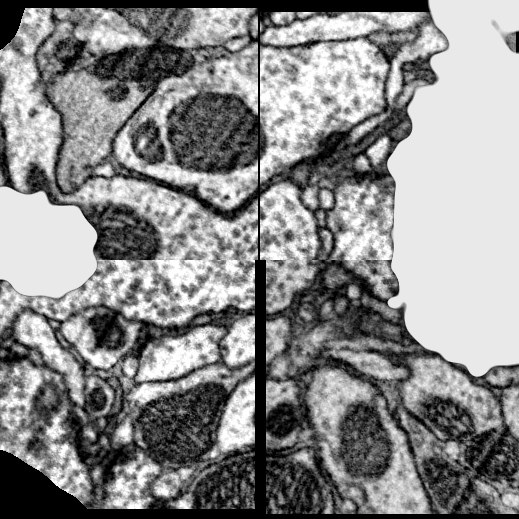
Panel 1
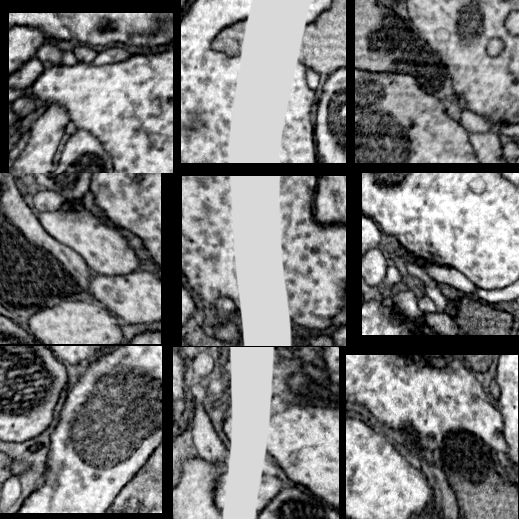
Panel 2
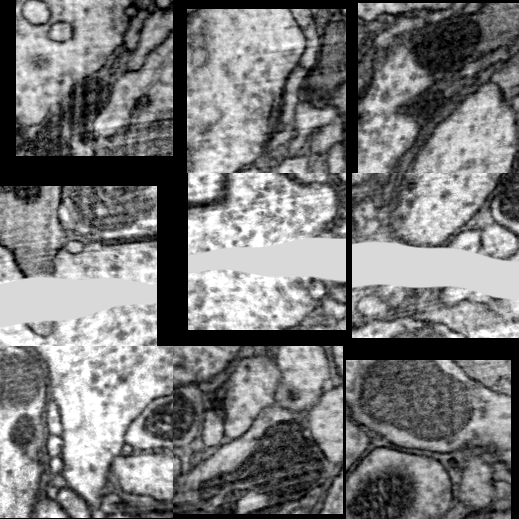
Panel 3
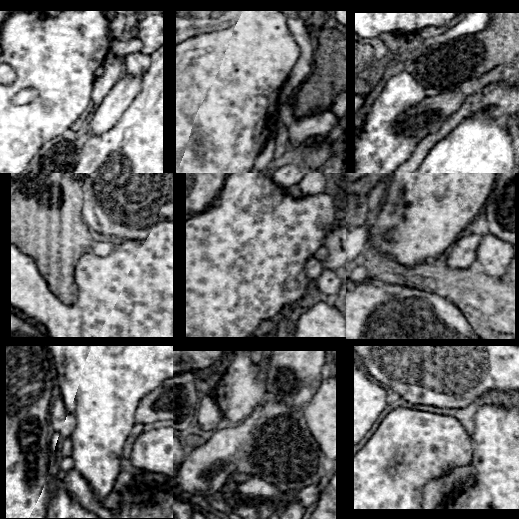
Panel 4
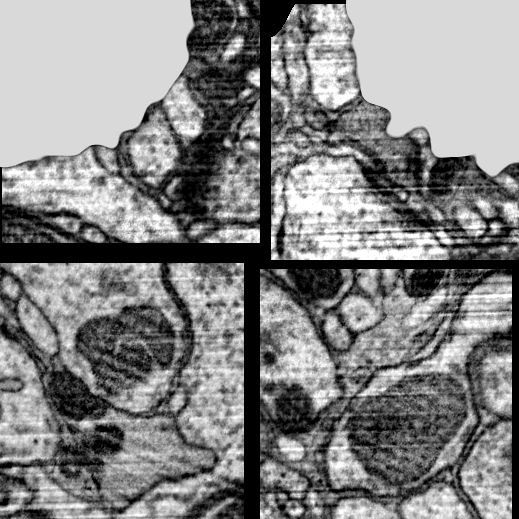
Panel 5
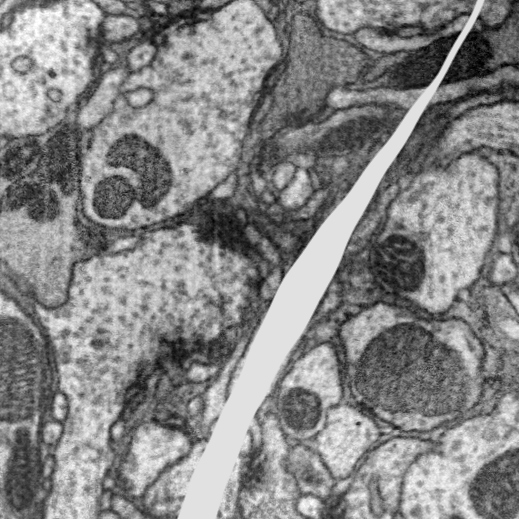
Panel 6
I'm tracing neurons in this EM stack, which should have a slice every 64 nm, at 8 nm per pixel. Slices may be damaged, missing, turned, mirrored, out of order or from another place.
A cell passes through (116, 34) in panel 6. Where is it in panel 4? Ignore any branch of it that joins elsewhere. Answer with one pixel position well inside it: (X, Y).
(121, 48)

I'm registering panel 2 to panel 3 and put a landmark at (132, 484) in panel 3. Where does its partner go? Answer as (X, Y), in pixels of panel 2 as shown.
(31, 131)

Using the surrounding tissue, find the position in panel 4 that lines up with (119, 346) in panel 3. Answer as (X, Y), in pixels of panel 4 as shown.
(134, 314)

